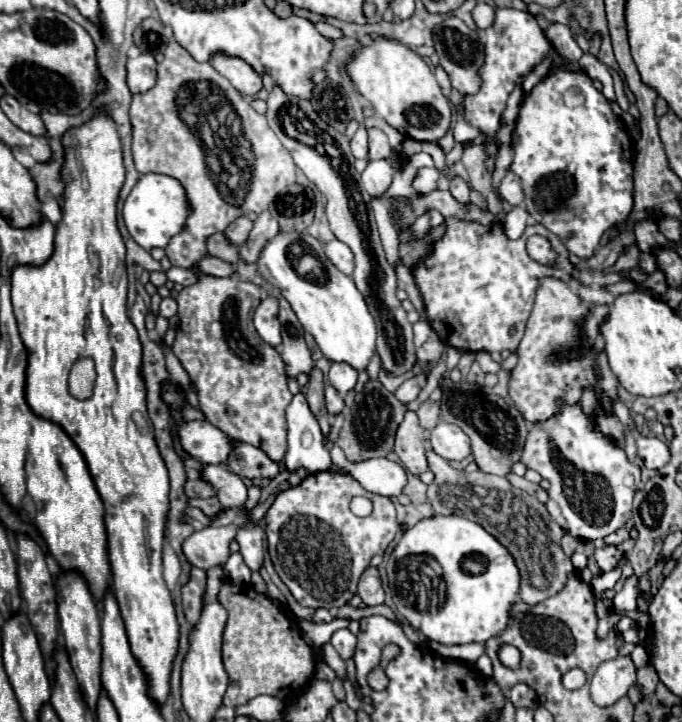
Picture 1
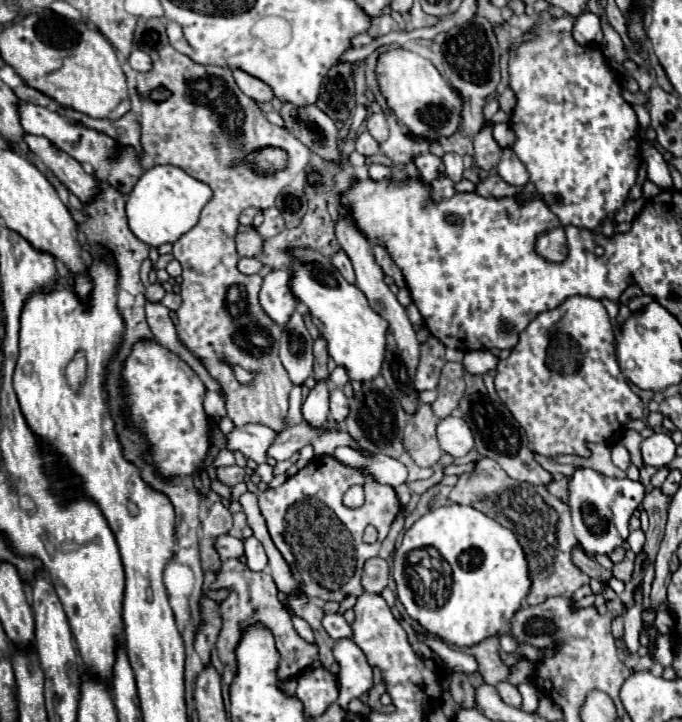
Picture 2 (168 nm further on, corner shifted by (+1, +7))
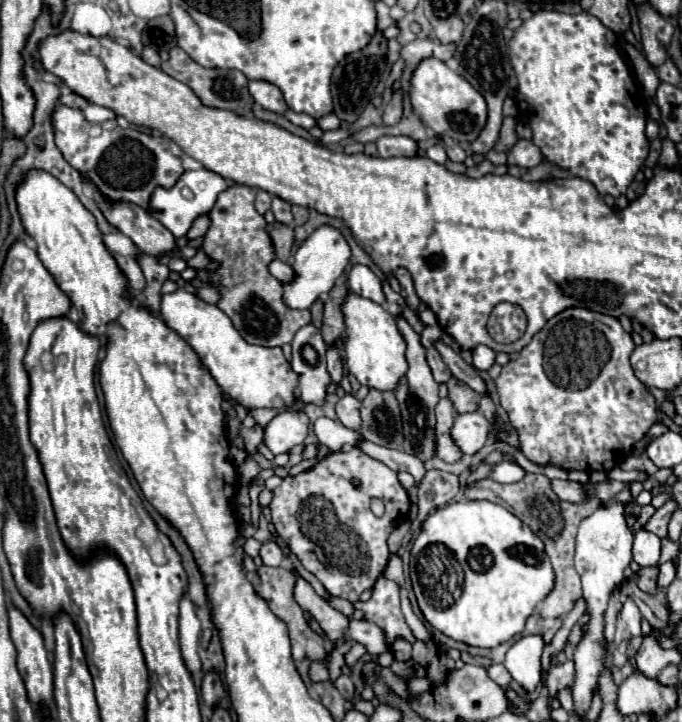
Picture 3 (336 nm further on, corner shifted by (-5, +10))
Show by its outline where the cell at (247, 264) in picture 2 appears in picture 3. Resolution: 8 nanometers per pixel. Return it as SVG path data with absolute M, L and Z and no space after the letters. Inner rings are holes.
M272 260L272 262L268 264L268 270L270 270L270 274L272 274L274 278L278 278L280 282L288 282L288 280L294 278L292 268L290 268L286 262L282 262L282 260Z

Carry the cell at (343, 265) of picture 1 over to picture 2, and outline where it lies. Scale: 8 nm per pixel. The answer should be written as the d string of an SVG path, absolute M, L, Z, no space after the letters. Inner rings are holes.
M336 253L334 257L332 257L332 263L334 263L334 267L342 273L342 277L348 281L348 283L356 283L356 277L354 277L354 269L352 269L352 263L350 263L350 259L348 259L348 255L346 253Z

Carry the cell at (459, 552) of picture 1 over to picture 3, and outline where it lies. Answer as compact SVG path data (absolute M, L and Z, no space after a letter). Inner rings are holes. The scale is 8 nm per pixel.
M470 500L450 502L428 514L410 550L410 580L418 606L432 628L470 646L494 648L524 630L526 618L552 590L554 572L542 540L510 510L488 500ZM456 576L460 576L460 596L452 600L452 588L456 588L452 580Z

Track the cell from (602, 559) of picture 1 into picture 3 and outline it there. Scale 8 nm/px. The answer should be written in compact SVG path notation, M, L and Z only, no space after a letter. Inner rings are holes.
M640 568L634 572L636 574L636 586L640 590L644 590L646 594L654 594L656 592L656 578L658 578L658 568Z

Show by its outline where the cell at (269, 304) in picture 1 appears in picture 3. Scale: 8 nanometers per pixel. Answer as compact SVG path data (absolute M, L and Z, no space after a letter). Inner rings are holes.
M332 226L318 228L314 234L310 234L310 238L306 238L298 246L298 250L294 254L294 262L292 262L294 278L290 282L282 284L286 306L294 308L294 310L310 308L322 292L332 290L332 286L336 284L336 278L346 270L348 262L350 262L350 246L344 240L344 236Z

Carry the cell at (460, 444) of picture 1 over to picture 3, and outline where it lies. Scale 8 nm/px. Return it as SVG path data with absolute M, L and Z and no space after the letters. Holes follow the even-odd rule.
M470 412L470 414L458 414L454 418L454 426L452 426L452 440L454 444L466 454L472 456L476 454L488 436L488 420L478 414L478 412Z

